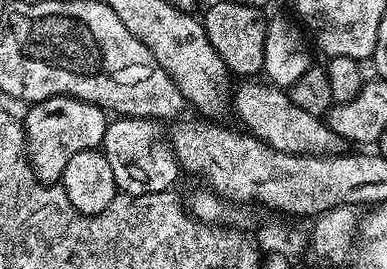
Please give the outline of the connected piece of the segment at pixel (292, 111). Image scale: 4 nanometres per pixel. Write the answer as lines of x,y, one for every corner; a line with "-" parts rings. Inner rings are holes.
241,80
231,94
231,110
237,113
248,133
254,134
260,142
288,154
339,154
343,150
343,139
331,129
324,117
303,112
299,104
290,100
282,87
265,80

